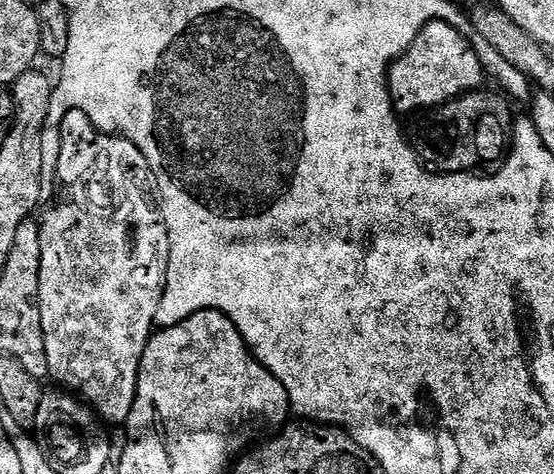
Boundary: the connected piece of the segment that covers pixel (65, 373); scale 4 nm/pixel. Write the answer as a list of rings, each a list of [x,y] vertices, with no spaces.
[[[53,204],[49,208],[49,213],[39,222],[39,227],[42,235],[42,267],[40,268],[38,295],[40,296],[40,314],[42,315],[42,339],[46,339],[48,377],[60,384],[57,386],[63,387],[67,392],[87,402],[109,426],[123,426],[134,407],[134,395],[138,387],[138,371],[142,363],[142,355],[146,351],[146,343],[152,337],[154,326],[156,325],[158,303],[162,303],[168,262],[161,258],[159,261],[156,257],[152,257],[147,261],[144,258],[147,257],[145,250],[127,246],[128,241],[124,241],[124,237],[116,237],[116,233],[112,233],[112,228],[103,227],[97,221],[97,216],[86,207],[62,209]]]

